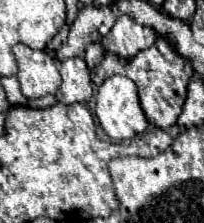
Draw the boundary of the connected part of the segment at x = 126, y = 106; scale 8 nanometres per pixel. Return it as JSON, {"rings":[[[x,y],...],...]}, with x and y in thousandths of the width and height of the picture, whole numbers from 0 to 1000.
{"rings":[[[549,336],[480,390],[471,525],[549,632],[618,632],[725,578],[647,354]]]}

